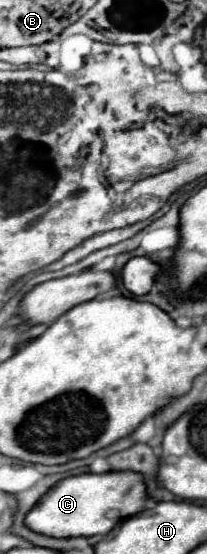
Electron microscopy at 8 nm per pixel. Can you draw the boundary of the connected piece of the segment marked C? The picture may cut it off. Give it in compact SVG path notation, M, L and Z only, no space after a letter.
M109 471L109 473L83 473L61 479L55 487L51 487L39 503L25 515L25 525L47 537L95 537L107 533L115 521L123 517L131 517L131 513L139 513L145 509L145 485L139 473L133 471Z

